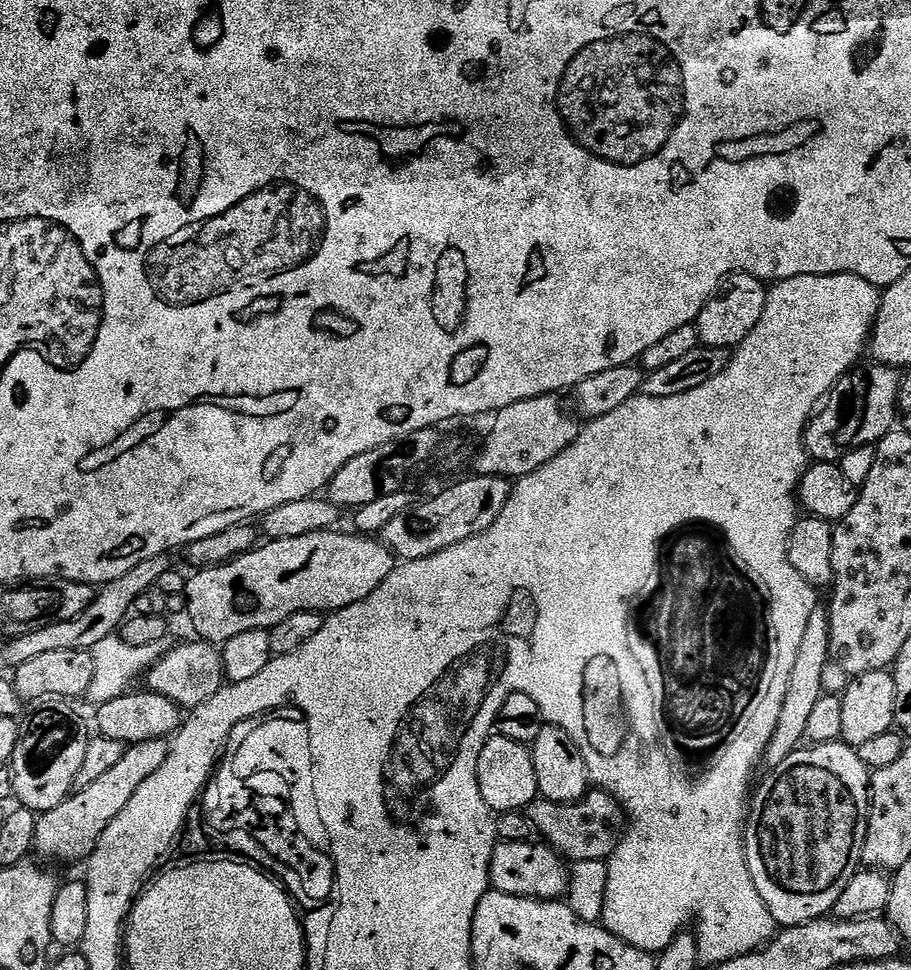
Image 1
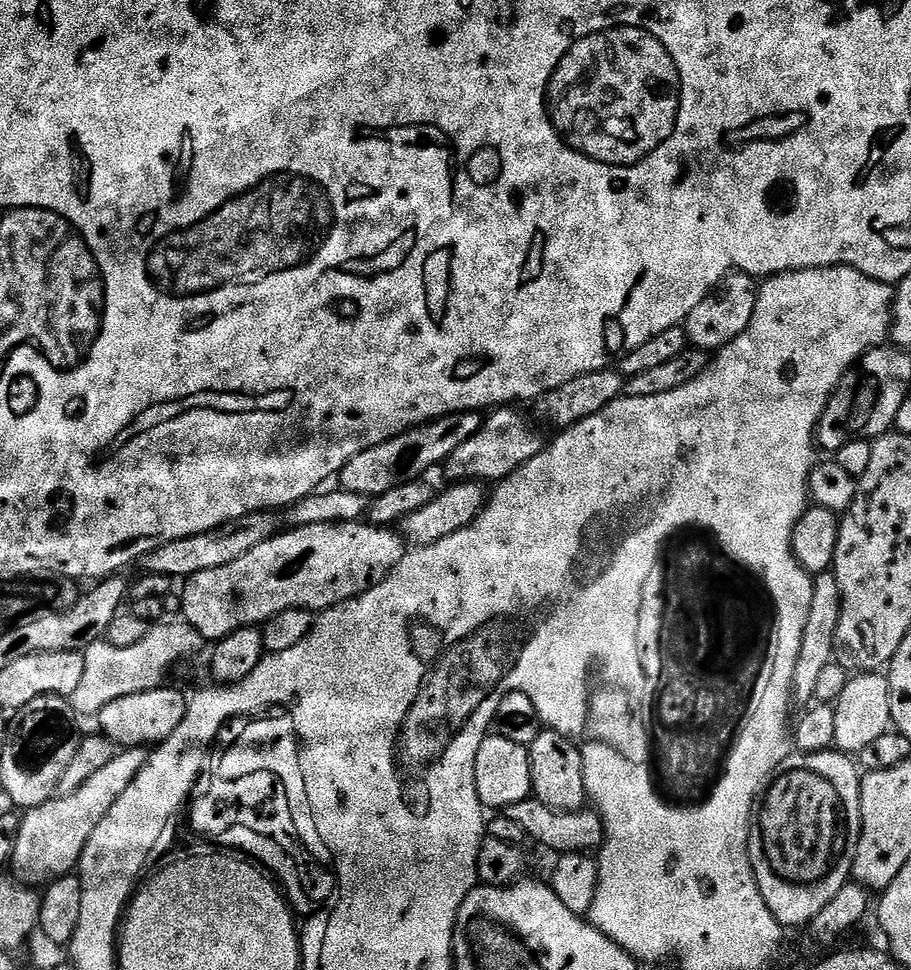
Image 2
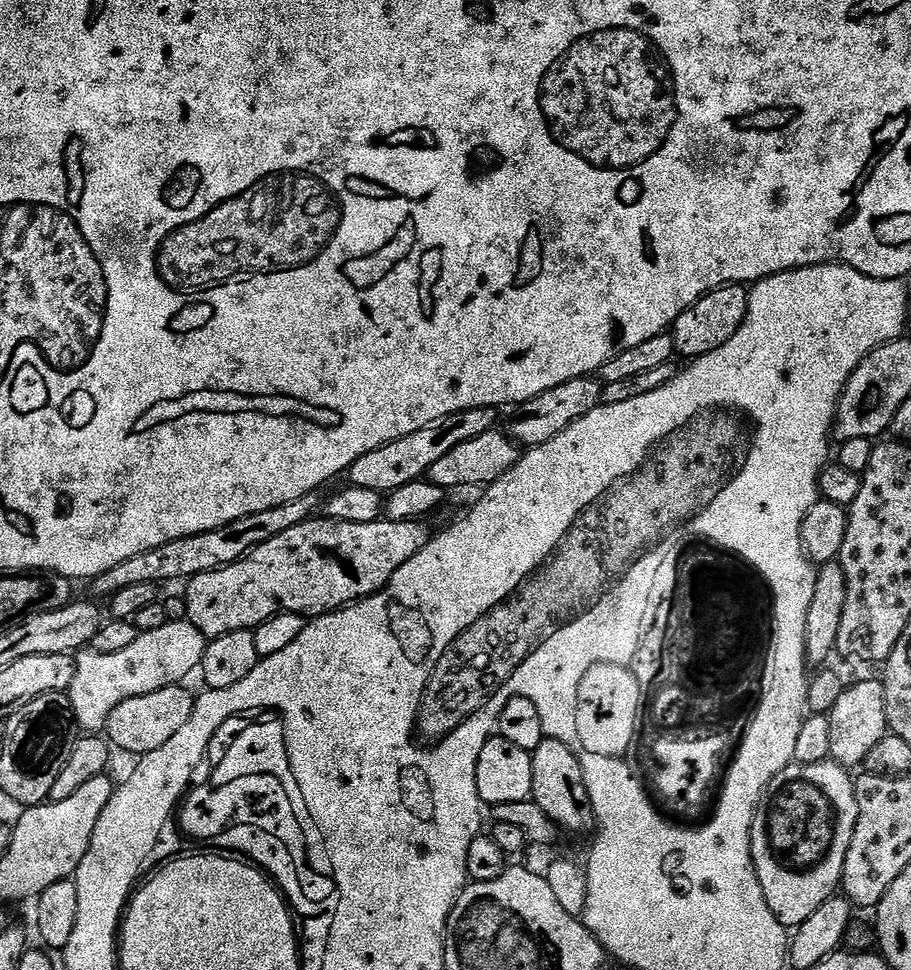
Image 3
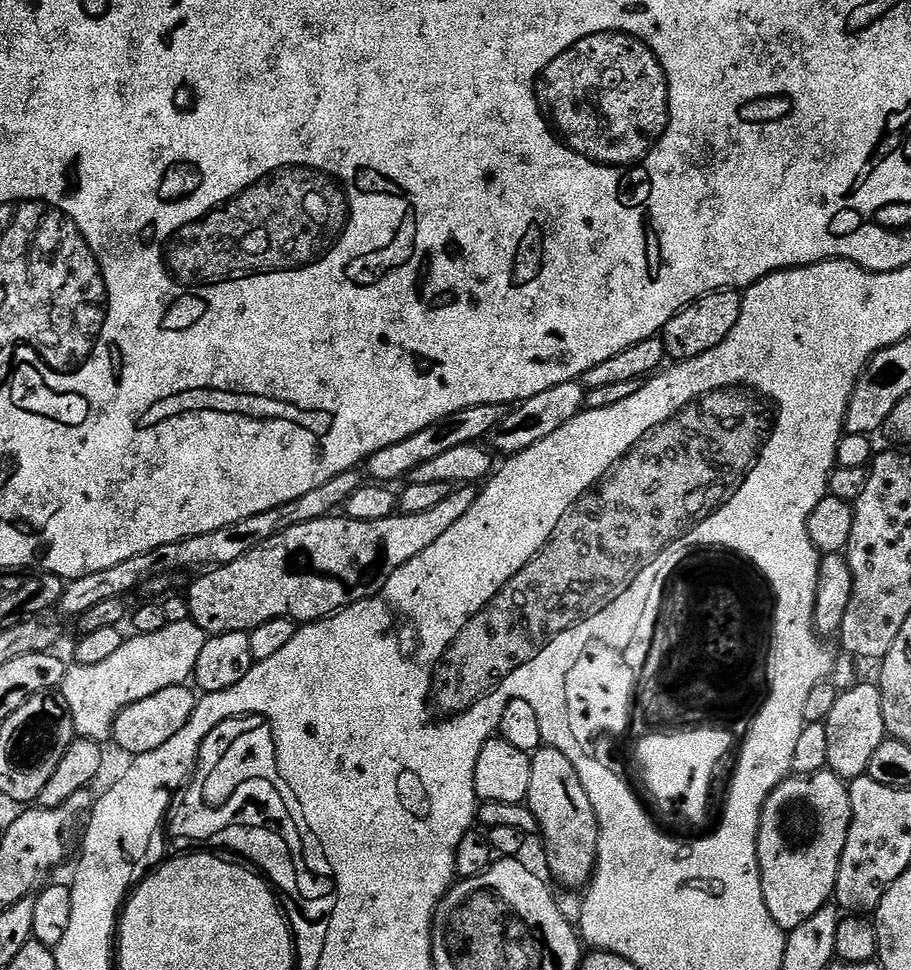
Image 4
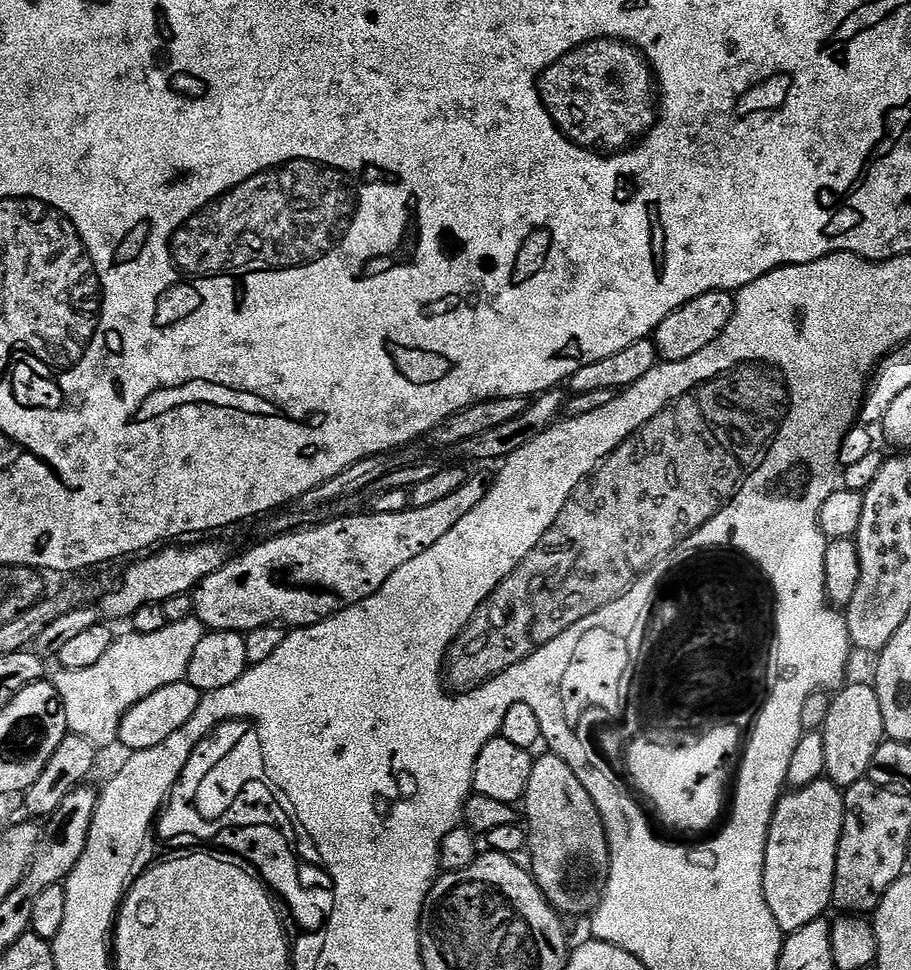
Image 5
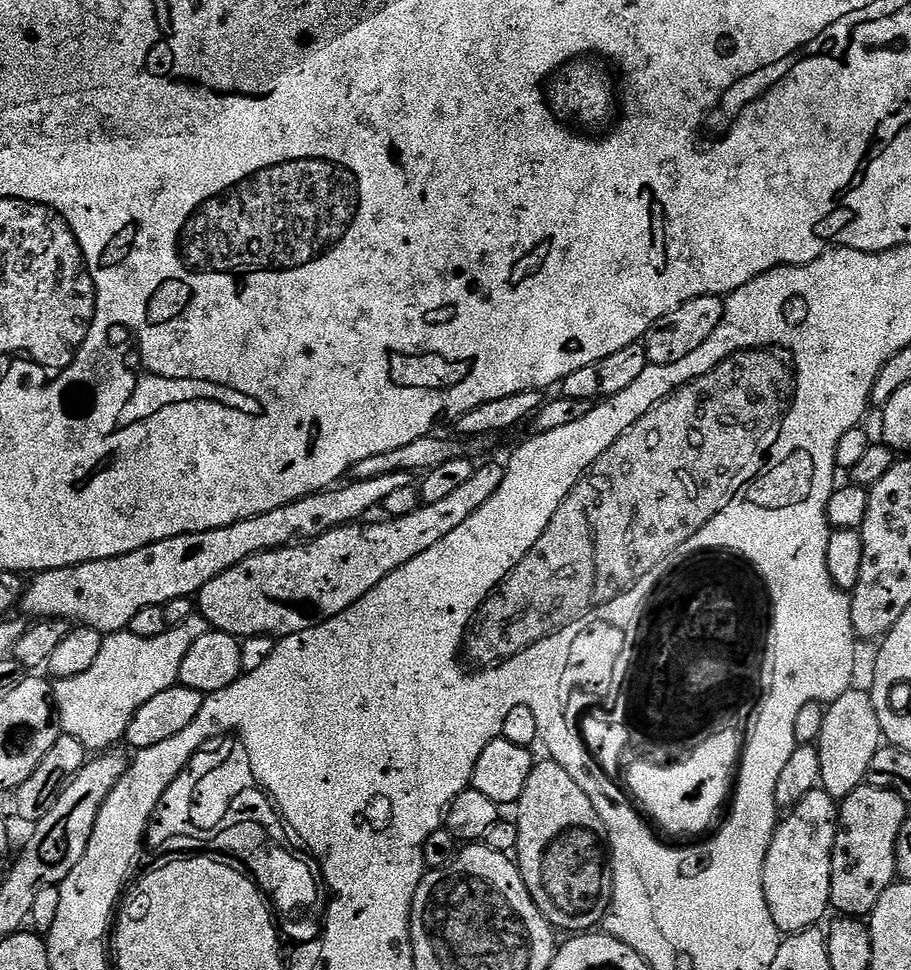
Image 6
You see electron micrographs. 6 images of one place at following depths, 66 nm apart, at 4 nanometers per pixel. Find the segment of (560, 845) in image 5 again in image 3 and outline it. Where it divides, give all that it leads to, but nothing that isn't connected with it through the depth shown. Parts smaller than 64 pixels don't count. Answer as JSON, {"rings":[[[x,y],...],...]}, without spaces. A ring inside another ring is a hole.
{"rings":[[[546,738],[532,753],[532,765],[534,786],[531,799],[536,801],[536,805],[554,821],[557,829],[584,832],[588,828],[589,831],[594,824],[590,794],[586,790],[582,766],[570,746],[562,746],[562,742]]]}

